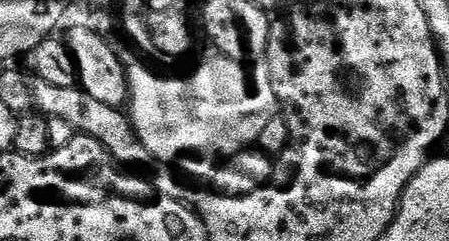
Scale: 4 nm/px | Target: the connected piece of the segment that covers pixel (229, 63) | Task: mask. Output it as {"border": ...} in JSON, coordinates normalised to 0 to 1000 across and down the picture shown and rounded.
{"border":[[[474,232],[423,324],[356,324],[323,274],[290,270],[283,303],[283,469],[327,631],[439,739],[463,743],[494,664],[557,618],[595,498],[621,473],[612,365],[590,266],[557,282],[543,257]]]}

